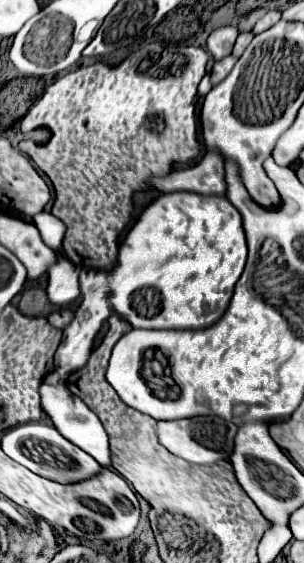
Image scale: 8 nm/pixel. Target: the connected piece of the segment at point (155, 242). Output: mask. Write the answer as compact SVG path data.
M176 191L160 195L150 203L136 219L118 247L118 263L110 271L82 269L79 275L82 303L76 309L74 321L64 329L62 343L54 353L54 367L64 379L74 369L86 363L90 349L94 349L94 337L100 331L102 321L112 313L124 317L132 327L140 329L202 329L216 323L234 293L234 285L246 265L246 237L242 229L242 217L238 209L224 195L200 195L188 191Z

